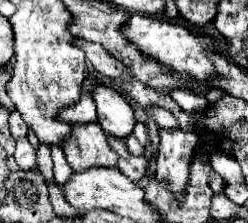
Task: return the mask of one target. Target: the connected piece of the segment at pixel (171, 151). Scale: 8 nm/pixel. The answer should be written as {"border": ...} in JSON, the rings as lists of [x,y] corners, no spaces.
{"border":[[[159,128],[159,148],[155,160],[155,174],[171,182],[173,192],[183,192],[183,184],[187,184],[187,164],[193,156],[193,150],[199,142],[199,134],[195,132],[181,132],[177,128]]]}

